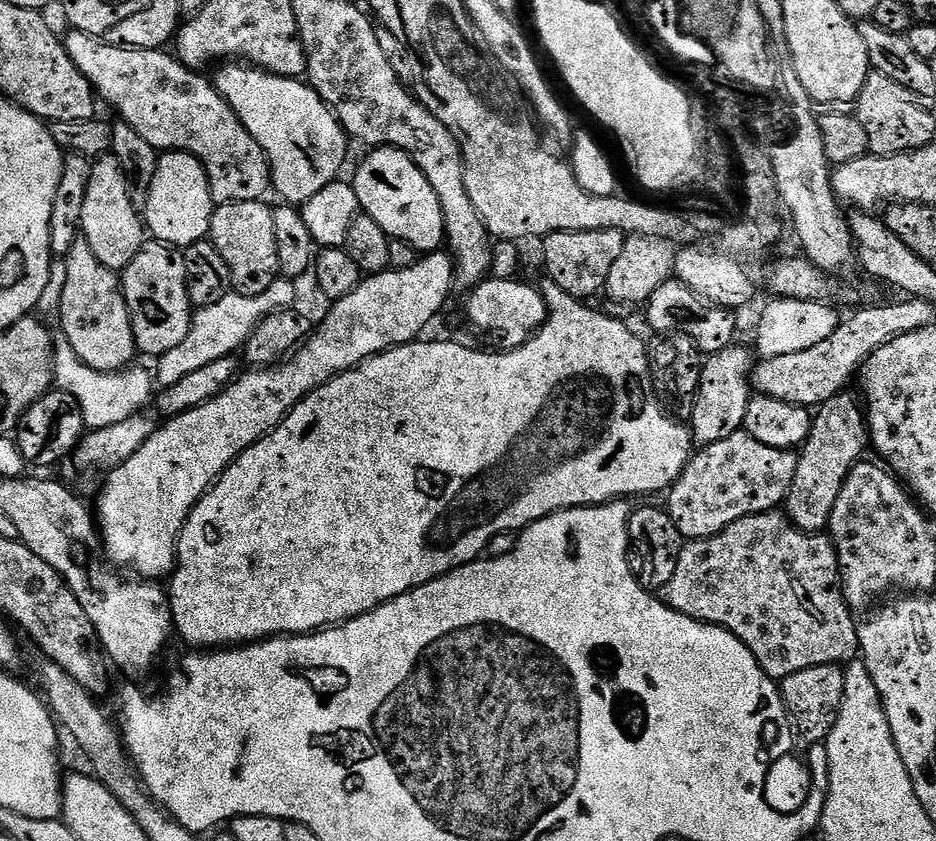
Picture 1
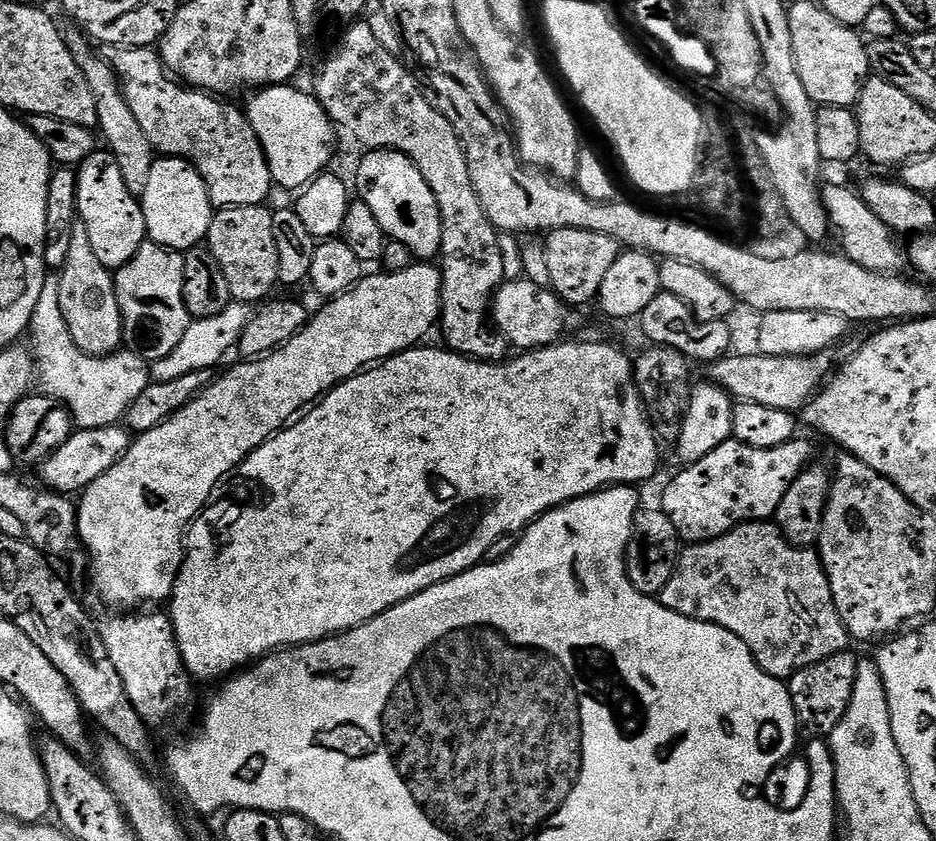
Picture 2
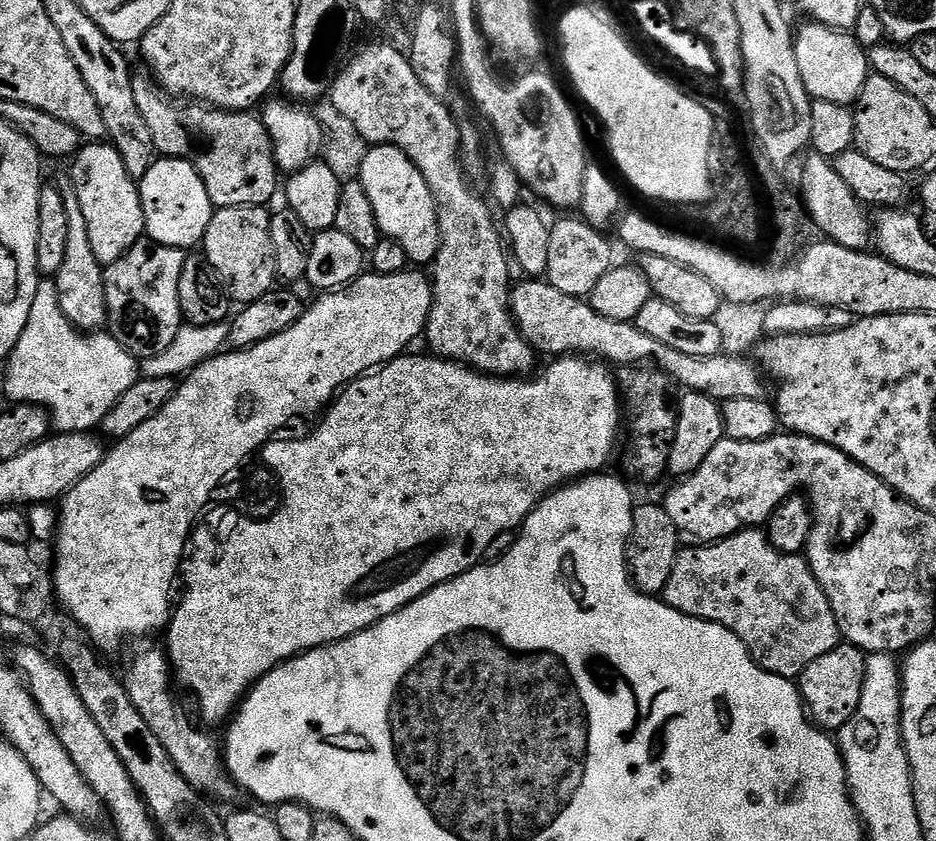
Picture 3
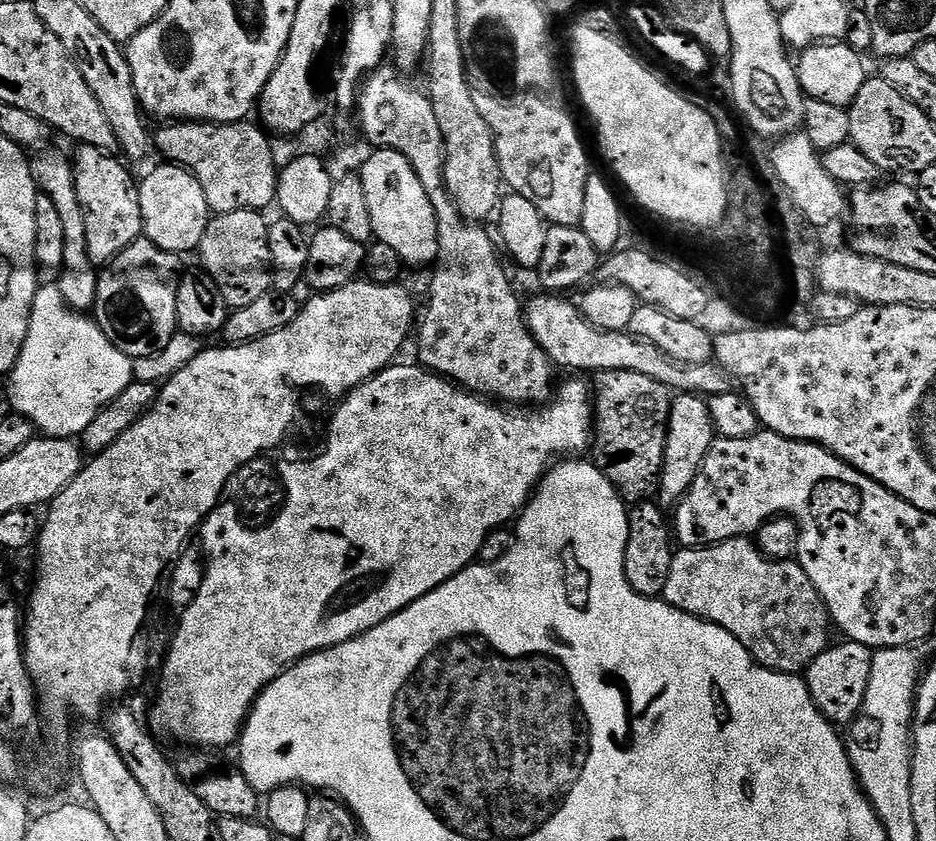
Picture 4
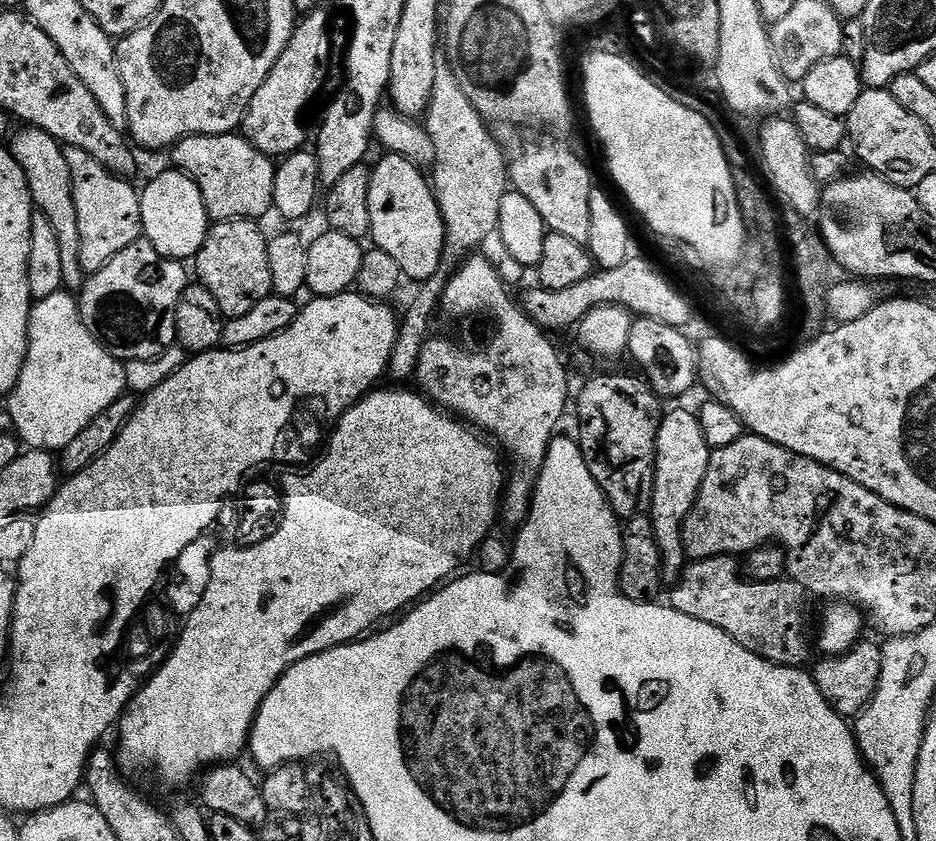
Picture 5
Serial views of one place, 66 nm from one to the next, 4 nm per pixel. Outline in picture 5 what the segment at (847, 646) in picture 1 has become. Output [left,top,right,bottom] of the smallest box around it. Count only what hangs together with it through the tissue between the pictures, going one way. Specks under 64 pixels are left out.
[670,554,809,668]

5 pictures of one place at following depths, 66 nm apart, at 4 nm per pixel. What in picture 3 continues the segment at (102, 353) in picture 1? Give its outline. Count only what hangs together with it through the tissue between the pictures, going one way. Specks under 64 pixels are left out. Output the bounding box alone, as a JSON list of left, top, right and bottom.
[54,182,108,334]

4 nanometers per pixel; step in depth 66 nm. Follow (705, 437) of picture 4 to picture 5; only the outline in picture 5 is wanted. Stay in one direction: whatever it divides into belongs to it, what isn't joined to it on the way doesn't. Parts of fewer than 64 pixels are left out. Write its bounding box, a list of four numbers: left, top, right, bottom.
[650,408,713,581]

